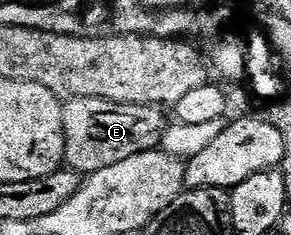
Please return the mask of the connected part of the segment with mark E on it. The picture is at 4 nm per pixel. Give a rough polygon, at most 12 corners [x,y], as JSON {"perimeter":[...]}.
{"perimeter":[[63,102],[64,165],[87,175],[159,146],[165,110]]}

